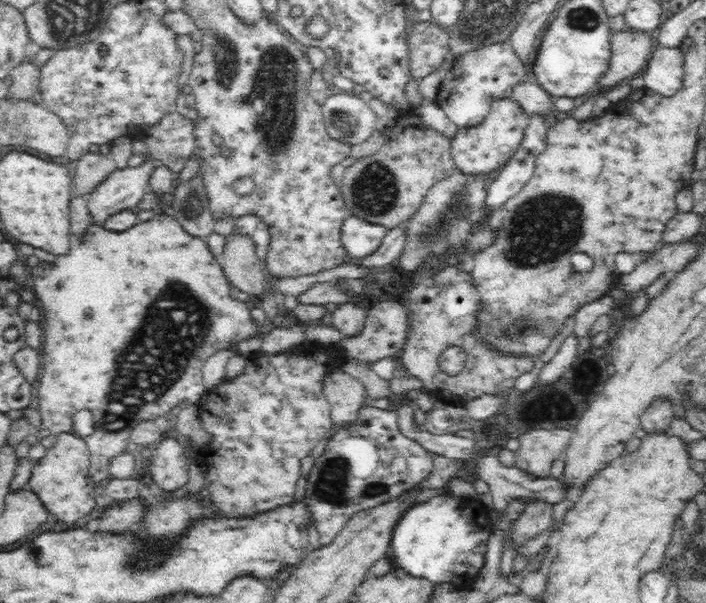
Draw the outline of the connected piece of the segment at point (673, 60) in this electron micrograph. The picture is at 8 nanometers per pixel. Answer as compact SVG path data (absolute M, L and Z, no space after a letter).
M660 46L650 55L642 73L644 84L667 100L683 85L685 60L678 46Z

